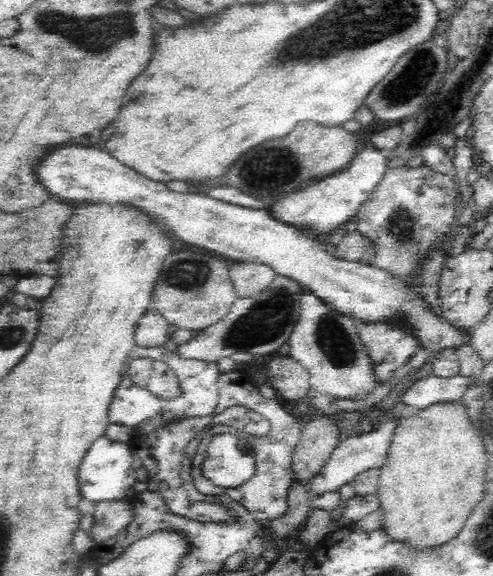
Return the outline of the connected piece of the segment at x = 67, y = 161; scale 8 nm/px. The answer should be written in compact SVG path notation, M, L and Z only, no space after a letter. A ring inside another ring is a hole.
M62 143L54 147L46 147L44 152L34 163L33 174L39 179L42 188L46 188L51 197L71 204L75 203L126 203L141 208L148 214L165 223L169 233L180 243L198 246L206 250L220 253L222 257L250 263L263 263L272 268L277 276L284 276L297 281L308 293L319 297L324 305L346 317L360 319L366 325L376 323L391 323L394 326L405 326L416 338L419 348L433 351L438 356L445 349L460 350L463 346L470 346L471 330L458 326L446 319L444 314L436 315L430 303L424 299L420 290L414 290L406 279L394 272L372 266L363 261L340 259L326 251L327 241L312 238L286 223L274 219L266 209L250 209L238 207L212 199L207 195L194 193L176 193L170 191L166 184L154 181L138 173L138 171L124 165L120 160L99 147L84 147L76 143Z

